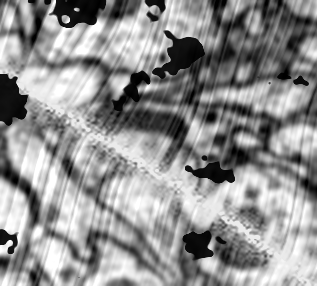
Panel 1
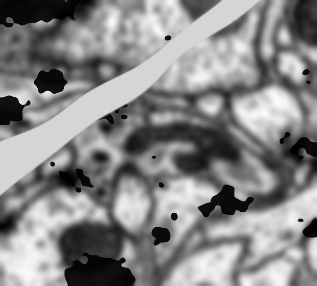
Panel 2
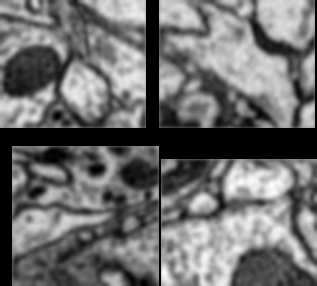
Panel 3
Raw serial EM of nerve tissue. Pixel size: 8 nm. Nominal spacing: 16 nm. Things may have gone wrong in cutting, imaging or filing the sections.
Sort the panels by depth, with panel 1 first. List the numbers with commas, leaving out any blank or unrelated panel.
1, 2, 3

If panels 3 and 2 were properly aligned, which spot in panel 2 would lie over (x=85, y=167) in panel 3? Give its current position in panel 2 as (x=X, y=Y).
(x=91, y=162)

